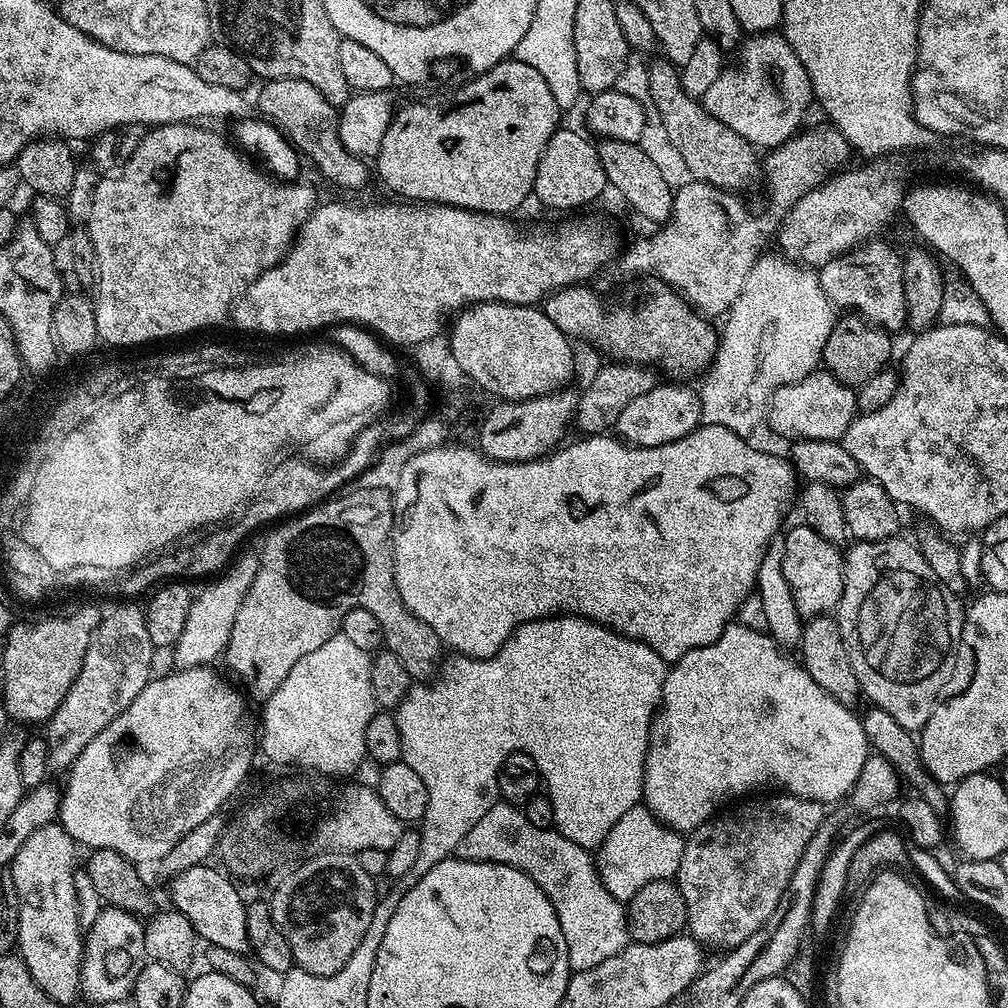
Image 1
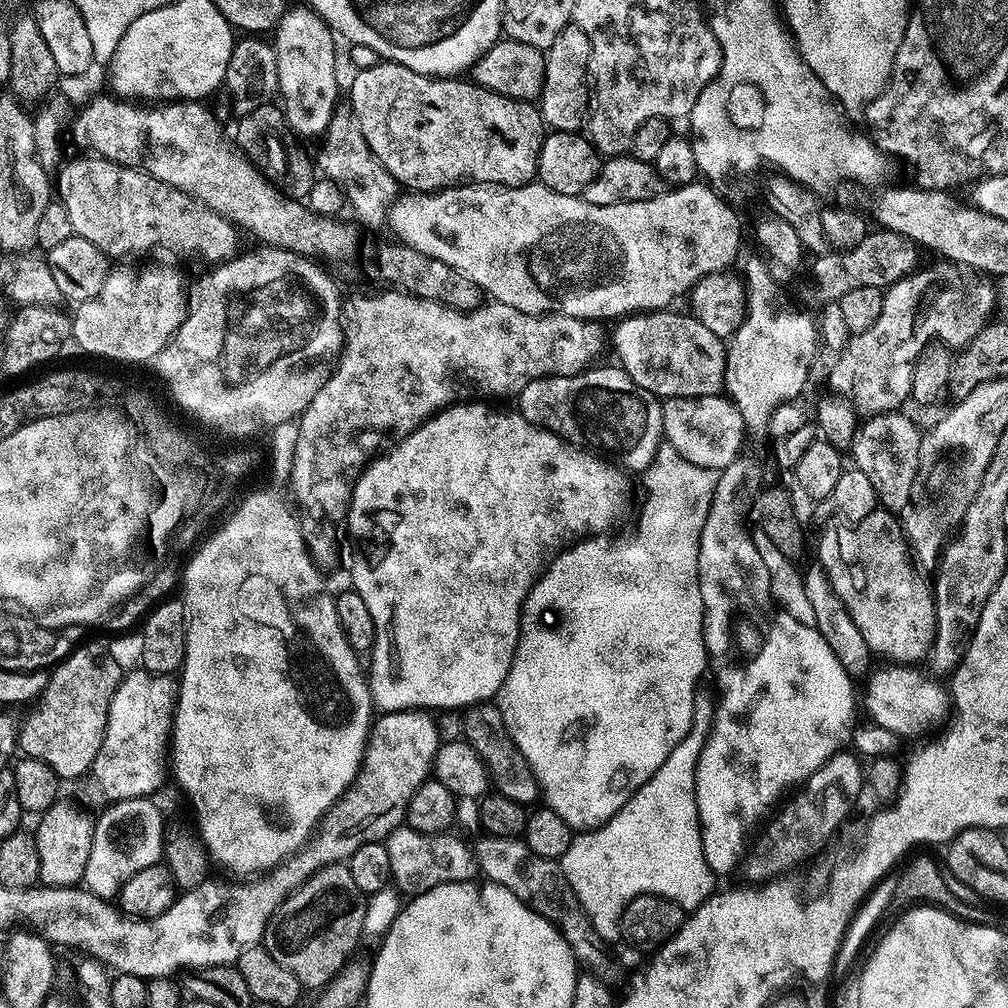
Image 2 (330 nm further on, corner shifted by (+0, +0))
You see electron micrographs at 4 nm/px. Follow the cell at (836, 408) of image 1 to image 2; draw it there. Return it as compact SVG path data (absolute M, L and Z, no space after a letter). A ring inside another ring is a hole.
M936 263L933 268L921 267L886 289L878 322L870 330L855 333L842 360L832 368L835 389L851 398L861 413L895 412L904 406L900 404L907 405L912 395L914 366L929 345L939 341L949 349L963 350L989 319L988 304L998 300L997 289L988 288L980 296L975 271L955 263Z

